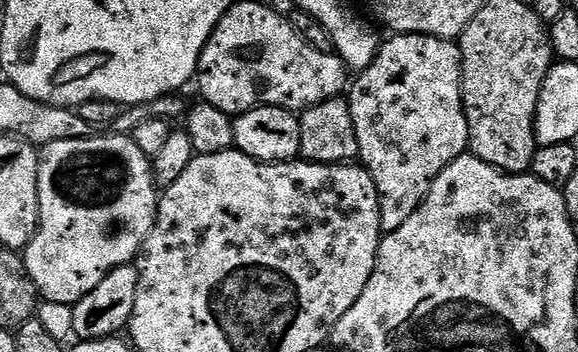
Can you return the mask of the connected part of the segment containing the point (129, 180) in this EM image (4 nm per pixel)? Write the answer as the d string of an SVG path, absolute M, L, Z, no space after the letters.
M91 134L85 140L45 145L38 162L38 189L42 220L38 233L24 250L24 259L39 297L48 302L74 305L84 294L96 290L113 268L131 263L141 252L158 213L160 188L154 178L151 157L136 146L130 134Z

